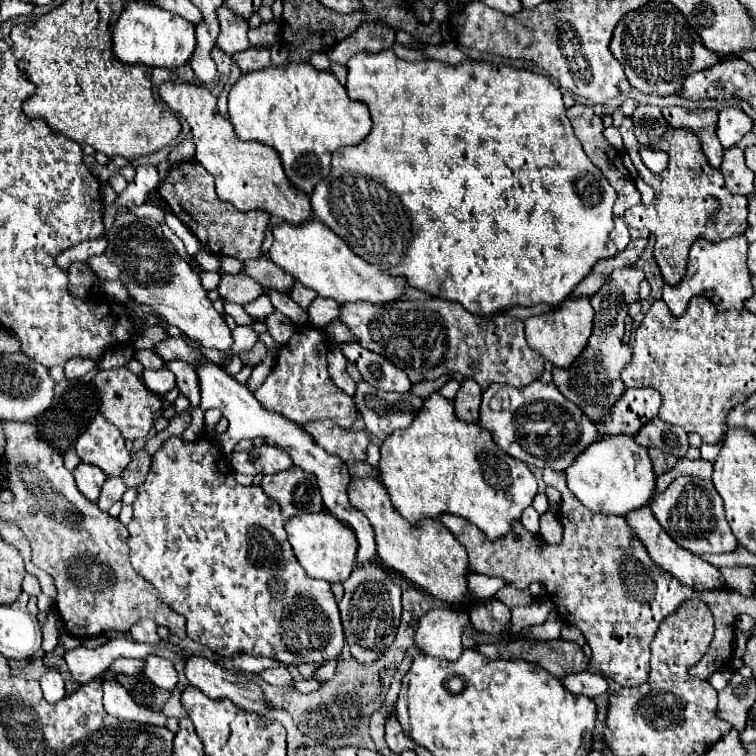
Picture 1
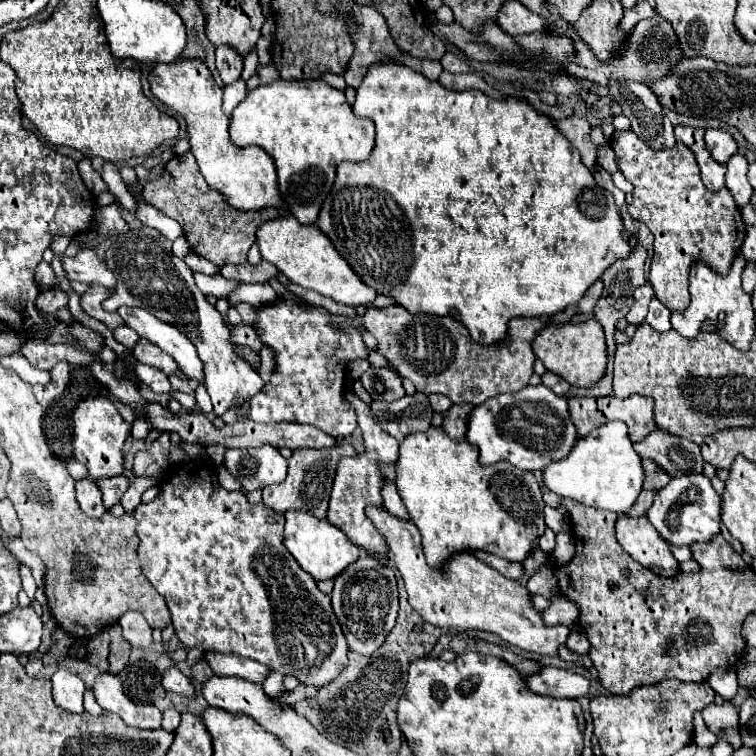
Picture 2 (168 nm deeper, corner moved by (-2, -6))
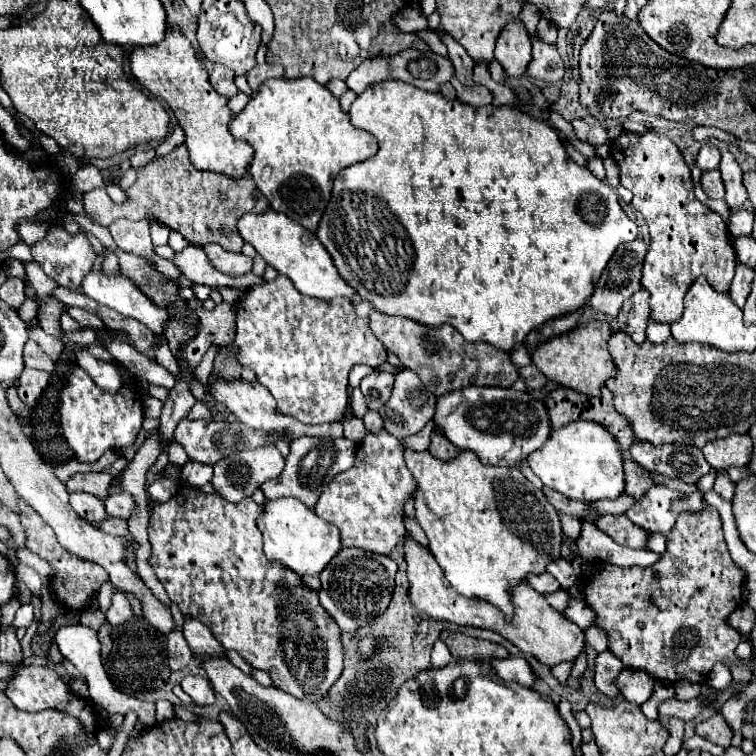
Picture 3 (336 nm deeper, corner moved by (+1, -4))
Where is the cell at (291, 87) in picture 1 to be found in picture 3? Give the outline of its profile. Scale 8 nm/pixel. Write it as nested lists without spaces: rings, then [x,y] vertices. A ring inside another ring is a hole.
[[[312,77],[264,81],[242,113],[232,119],[230,133],[254,147],[248,171],[270,201],[270,207],[286,213],[286,217],[298,221],[310,233],[318,229],[336,175],[344,167],[366,161],[378,151],[376,137],[356,129],[340,109],[338,99]]]

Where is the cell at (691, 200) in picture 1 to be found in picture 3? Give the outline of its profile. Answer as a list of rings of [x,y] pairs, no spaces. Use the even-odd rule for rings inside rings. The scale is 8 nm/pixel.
[[[656,133],[632,135],[628,149],[622,149],[620,183],[634,193],[632,205],[644,215],[650,227],[650,247],[644,257],[642,287],[650,293],[650,319],[674,323],[682,317],[682,301],[696,277],[704,277],[712,289],[726,293],[734,277],[734,249],[720,215],[710,211],[694,195],[688,165],[678,147]]]

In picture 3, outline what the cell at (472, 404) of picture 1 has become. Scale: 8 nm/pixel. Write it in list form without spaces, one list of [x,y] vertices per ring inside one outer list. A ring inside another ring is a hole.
[[[434,431],[432,433],[432,443],[430,443],[430,449],[428,451],[436,459],[442,459],[442,461],[450,461],[450,459],[454,459],[460,453],[444,435],[440,435],[440,431]]]

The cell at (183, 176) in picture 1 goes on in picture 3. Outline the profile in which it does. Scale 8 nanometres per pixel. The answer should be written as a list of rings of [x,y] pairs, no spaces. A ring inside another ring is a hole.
[[[186,145],[174,147],[164,157],[156,157],[152,163],[136,169],[138,179],[128,189],[128,199],[122,205],[116,205],[104,191],[98,187],[84,193],[84,209],[92,215],[102,227],[108,227],[116,219],[156,219],[164,227],[178,231],[190,245],[208,245],[218,243],[230,253],[240,253],[244,241],[236,229],[236,221],[244,213],[264,213],[270,205],[264,193],[256,187],[250,175],[242,179],[230,179],[222,173],[198,171],[188,157]]]

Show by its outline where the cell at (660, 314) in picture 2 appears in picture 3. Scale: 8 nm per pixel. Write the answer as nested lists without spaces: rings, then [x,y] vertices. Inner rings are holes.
[[[648,321],[648,327],[646,327],[646,339],[648,341],[652,341],[652,343],[664,343],[668,337],[670,337],[670,325]]]

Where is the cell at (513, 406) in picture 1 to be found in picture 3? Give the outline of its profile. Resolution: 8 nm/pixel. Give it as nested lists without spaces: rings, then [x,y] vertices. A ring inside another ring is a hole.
[[[468,387],[460,391],[446,393],[444,397],[438,397],[436,413],[434,413],[434,427],[452,441],[460,451],[474,451],[484,465],[516,465],[516,461],[524,461],[530,453],[540,449],[544,441],[550,435],[550,421],[548,411],[542,405],[532,409],[528,393],[518,393],[514,389],[502,389],[502,387]],[[518,447],[520,457],[506,459],[506,453]]]

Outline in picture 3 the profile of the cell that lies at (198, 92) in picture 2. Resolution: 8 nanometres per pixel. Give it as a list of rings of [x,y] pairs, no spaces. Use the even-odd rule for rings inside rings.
[[[168,27],[168,33],[164,35],[164,41],[160,41],[160,45],[134,49],[130,55],[130,71],[144,89],[170,105],[180,127],[186,133],[186,147],[190,151],[190,161],[196,169],[222,173],[234,179],[246,175],[254,149],[248,145],[248,141],[232,137],[229,122],[233,115],[228,109],[228,99],[214,91],[202,59],[176,27]]]

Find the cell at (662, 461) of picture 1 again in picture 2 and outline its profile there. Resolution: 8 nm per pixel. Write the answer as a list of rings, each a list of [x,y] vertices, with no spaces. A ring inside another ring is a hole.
[[[643,459],[643,467],[645,467],[645,489],[661,489],[671,481],[671,475],[663,475],[663,471],[655,467],[655,463]]]

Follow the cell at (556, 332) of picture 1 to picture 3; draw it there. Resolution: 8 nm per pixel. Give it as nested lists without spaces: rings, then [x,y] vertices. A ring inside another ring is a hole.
[[[590,321],[586,325],[578,325],[532,351],[532,363],[558,385],[590,397],[600,397],[600,389],[616,375],[616,365],[608,353],[608,337],[612,337],[612,327],[608,321]]]

